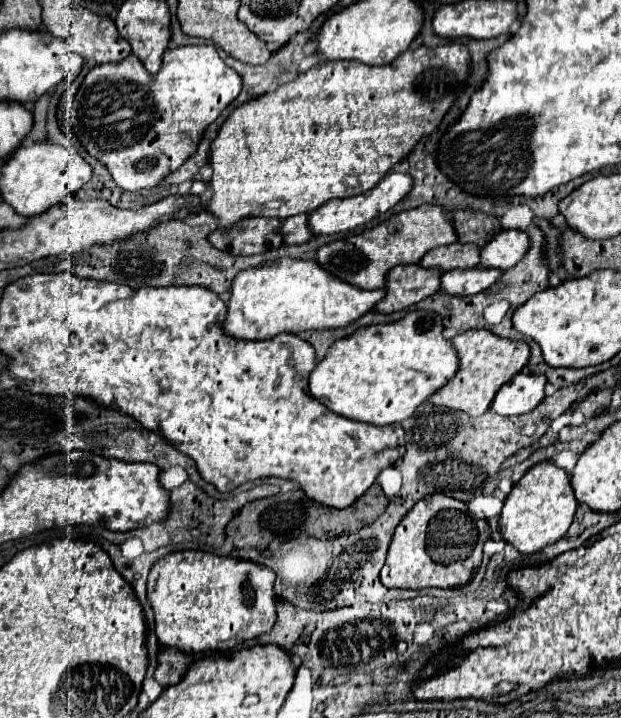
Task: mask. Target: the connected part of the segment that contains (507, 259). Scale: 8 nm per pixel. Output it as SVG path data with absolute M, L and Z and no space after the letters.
M503 230L481 250L479 268L507 270L515 266L529 248L529 236L521 230Z

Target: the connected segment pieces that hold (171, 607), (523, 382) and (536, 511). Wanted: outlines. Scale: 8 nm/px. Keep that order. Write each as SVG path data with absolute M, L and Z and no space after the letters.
M183 550L167 554L157 560L149 572L147 582L147 598L155 612L155 632L161 644L177 648L185 654L219 650L227 651L239 642L253 640L265 632L269 632L275 624L275 592L273 592L275 572L267 566L259 566L249 560L215 556L199 550Z
M521 370L495 394L495 400L491 402L491 410L501 416L531 412L545 398L543 392L545 384L547 380L543 374L531 374L529 370Z
M539 462L523 474L523 478L505 498L505 506L499 518L499 532L503 540L513 544L521 554L535 554L565 536L575 510L577 500L573 496L567 472L555 462Z

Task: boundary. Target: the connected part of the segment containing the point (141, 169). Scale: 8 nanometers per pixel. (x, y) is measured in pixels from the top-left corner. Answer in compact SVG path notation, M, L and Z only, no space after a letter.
M211 44L169 48L157 76L149 74L137 56L127 56L117 64L97 64L89 70L65 112L71 134L85 146L89 156L101 160L115 184L123 190L143 190L159 184L169 172L177 170L195 150L203 130L237 98L241 92L239 74L229 68Z

